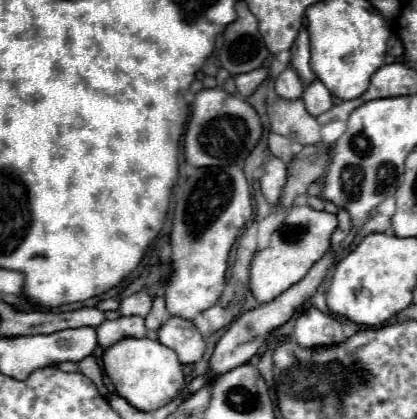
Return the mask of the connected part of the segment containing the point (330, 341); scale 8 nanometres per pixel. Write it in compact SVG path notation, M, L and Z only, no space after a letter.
M308 307L304 313L300 313L292 331L292 341L304 349L330 347L342 343L344 339L340 321L334 315L318 311L316 307Z

